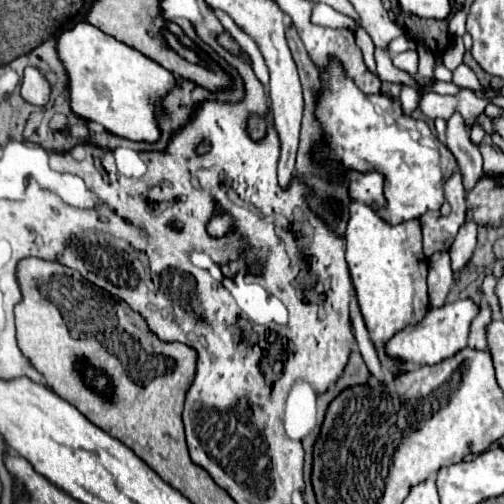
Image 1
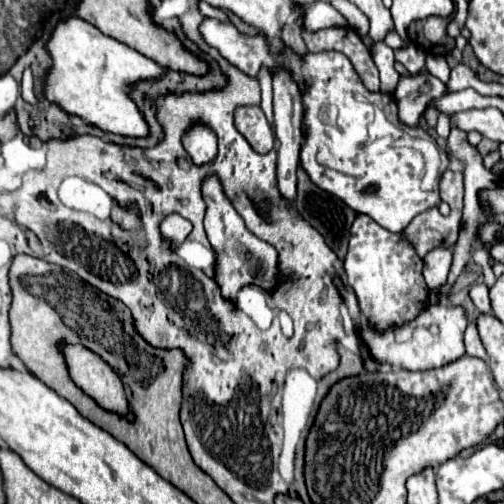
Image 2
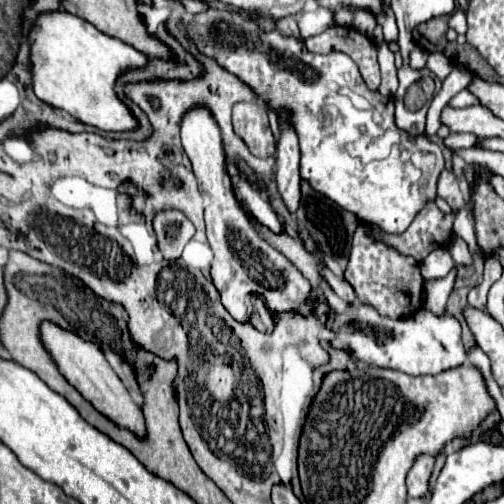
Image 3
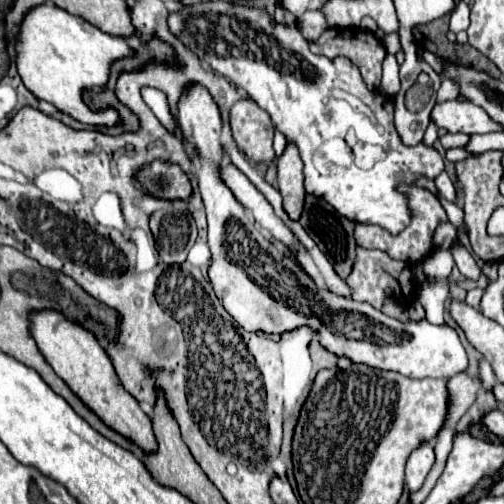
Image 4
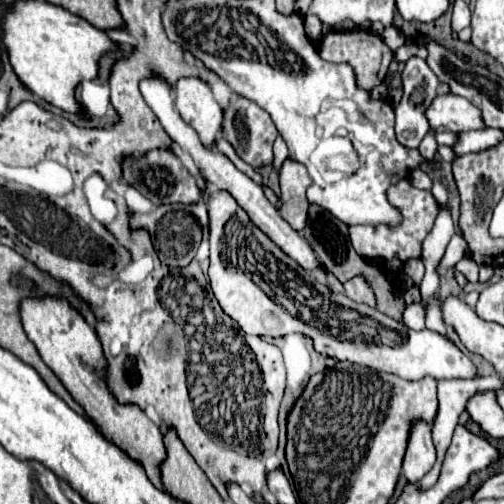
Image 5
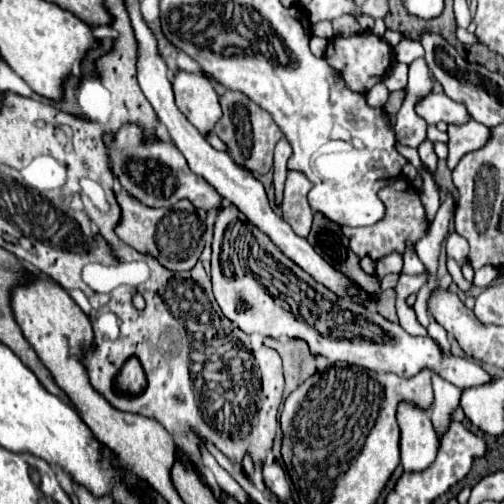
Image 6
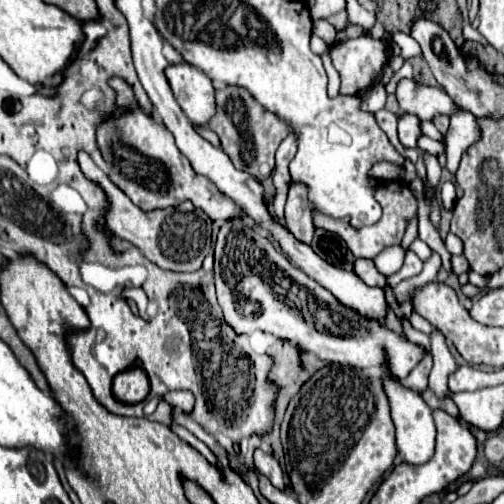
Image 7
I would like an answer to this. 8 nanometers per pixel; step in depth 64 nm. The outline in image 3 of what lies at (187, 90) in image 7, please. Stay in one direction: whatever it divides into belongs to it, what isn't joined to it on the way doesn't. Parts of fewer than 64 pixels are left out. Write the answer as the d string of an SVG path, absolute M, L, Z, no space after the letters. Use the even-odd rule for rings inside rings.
M194 108L186 112L182 120L182 146L188 154L194 174L198 178L198 188L204 200L204 218L206 218L206 234L208 244L214 252L212 262L212 280L222 296L224 308L238 320L248 322L248 312L244 306L244 298L250 294L262 294L268 302L268 308L274 312L298 310L308 314L312 306L306 306L310 294L310 282L280 254L274 246L270 246L258 232L252 228L248 214L244 212L242 204L238 202L232 180L226 174L224 166L224 150L220 130L206 108ZM352 304L346 308L344 314L332 312L330 320L330 328L336 334L332 344L336 348L348 348L354 358L378 364L380 368L422 376L438 374L466 362L466 348L462 344L460 322L448 312L438 316L432 310L422 308L420 312L416 312L416 316L408 320L392 320L380 316L372 306Z

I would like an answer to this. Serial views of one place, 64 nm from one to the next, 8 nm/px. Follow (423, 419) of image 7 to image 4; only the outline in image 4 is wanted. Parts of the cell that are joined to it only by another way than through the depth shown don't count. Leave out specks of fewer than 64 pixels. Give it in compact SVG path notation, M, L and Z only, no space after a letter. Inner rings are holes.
M422 444L416 448L406 464L406 486L410 492L418 492L424 484L424 478L428 476L430 468L434 464L434 446Z

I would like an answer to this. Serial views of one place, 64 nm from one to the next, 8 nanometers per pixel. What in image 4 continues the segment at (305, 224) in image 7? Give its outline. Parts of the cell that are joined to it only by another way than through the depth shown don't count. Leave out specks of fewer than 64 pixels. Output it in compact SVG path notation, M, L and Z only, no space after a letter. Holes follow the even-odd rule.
M288 142L284 154L276 160L278 166L278 190L284 198L284 210L292 220L298 220L304 206L304 174L302 174L302 160L298 148Z

